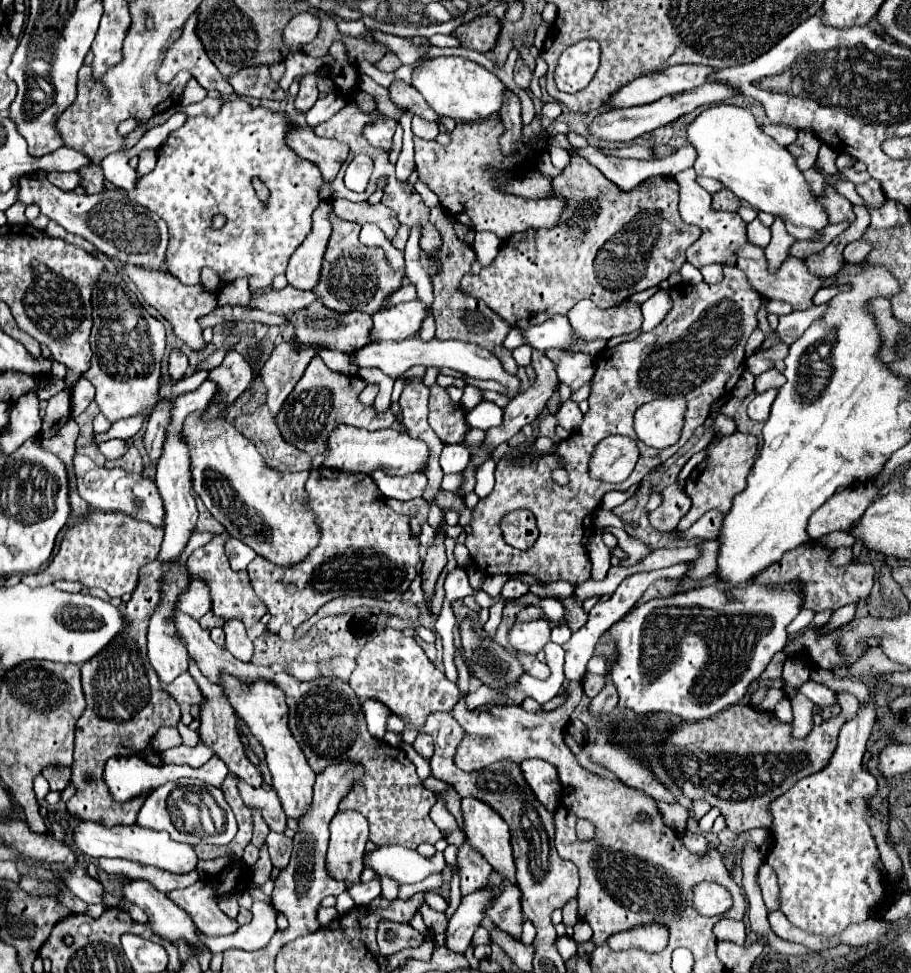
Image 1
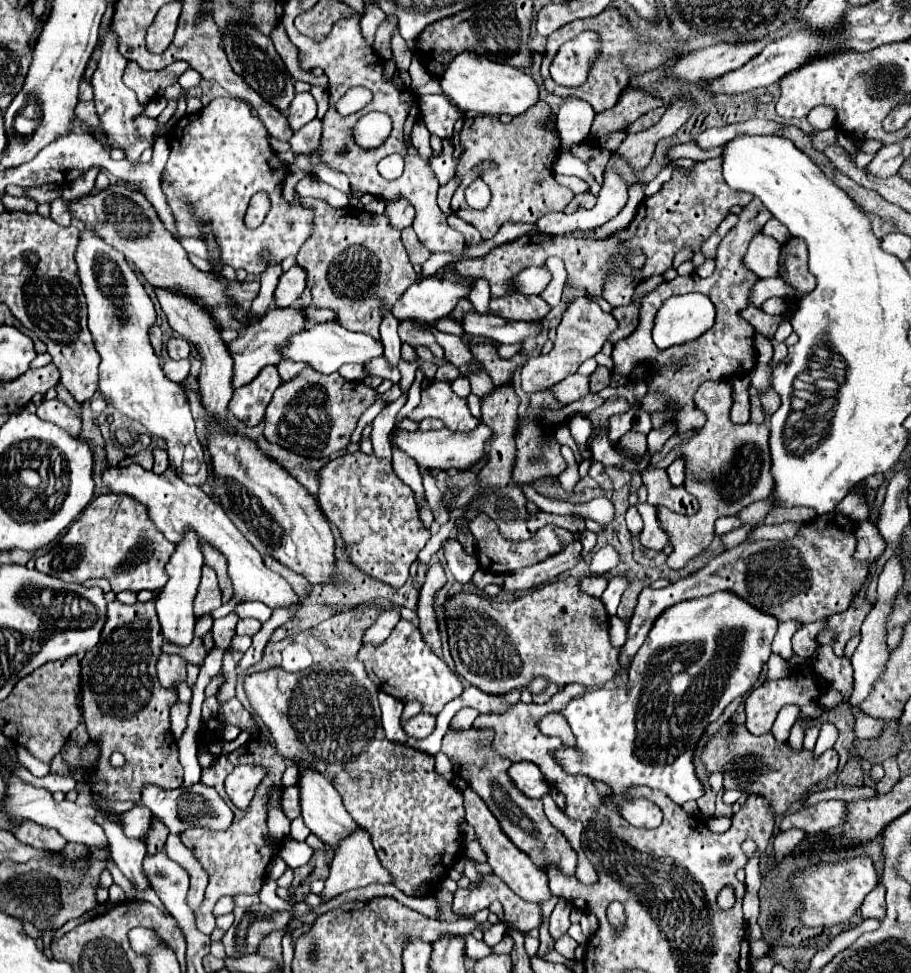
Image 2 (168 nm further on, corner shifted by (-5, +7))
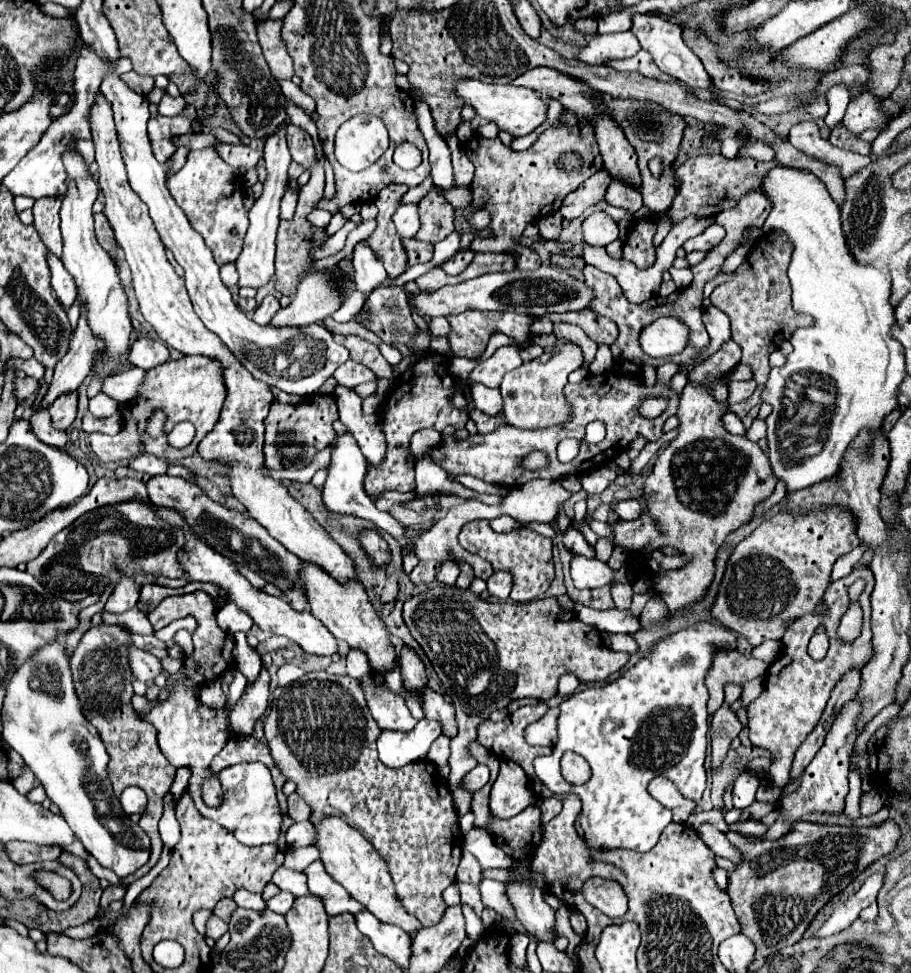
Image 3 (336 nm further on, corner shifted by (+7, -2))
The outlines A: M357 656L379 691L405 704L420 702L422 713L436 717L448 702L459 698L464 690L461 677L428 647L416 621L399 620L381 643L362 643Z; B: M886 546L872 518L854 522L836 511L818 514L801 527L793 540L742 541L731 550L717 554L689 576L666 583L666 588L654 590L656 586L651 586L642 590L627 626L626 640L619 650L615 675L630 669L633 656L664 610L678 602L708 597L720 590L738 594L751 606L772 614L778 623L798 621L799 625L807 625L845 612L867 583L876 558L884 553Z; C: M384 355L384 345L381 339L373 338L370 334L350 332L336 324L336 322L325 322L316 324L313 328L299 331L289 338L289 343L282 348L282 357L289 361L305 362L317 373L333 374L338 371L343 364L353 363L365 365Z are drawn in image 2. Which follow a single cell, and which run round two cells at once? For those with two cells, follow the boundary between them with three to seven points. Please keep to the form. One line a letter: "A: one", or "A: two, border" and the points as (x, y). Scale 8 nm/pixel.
A: one
B: two, border (855, 522), (853, 530), (855, 537), (854, 556), (858, 560), (867, 560), (872, 565)
C: one

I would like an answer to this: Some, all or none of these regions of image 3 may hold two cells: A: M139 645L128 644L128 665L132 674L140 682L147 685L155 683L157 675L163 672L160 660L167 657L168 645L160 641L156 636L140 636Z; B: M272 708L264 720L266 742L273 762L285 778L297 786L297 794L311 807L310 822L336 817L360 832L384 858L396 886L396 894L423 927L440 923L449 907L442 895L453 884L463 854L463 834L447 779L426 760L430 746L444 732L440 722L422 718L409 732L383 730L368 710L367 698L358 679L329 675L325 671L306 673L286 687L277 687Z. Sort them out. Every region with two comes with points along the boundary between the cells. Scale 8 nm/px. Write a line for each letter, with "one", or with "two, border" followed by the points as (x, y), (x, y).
A: two, border (139, 644), (144, 650), (150, 652), (159, 660)
B: two, border (383, 730), (377, 736), (376, 751), (384, 764), (399, 767), (408, 762), (425, 759)

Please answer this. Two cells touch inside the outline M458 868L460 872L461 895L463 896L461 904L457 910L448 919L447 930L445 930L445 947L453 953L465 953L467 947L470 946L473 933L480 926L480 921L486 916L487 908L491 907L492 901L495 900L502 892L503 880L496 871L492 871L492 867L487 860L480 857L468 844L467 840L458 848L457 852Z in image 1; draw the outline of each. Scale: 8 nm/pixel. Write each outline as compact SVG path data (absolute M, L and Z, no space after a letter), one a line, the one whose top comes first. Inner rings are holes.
M467 840L458 848L457 861L463 897L488 887L492 867L467 844Z
M496 871L490 875L490 883L485 889L473 894L466 895L461 900L457 910L448 919L447 930L445 930L445 947L453 953L465 953L470 946L473 933L480 926L480 921L486 916L487 908L491 907L502 892L503 880Z

